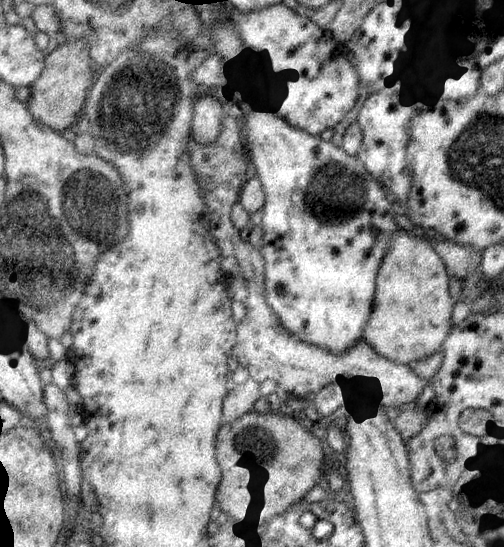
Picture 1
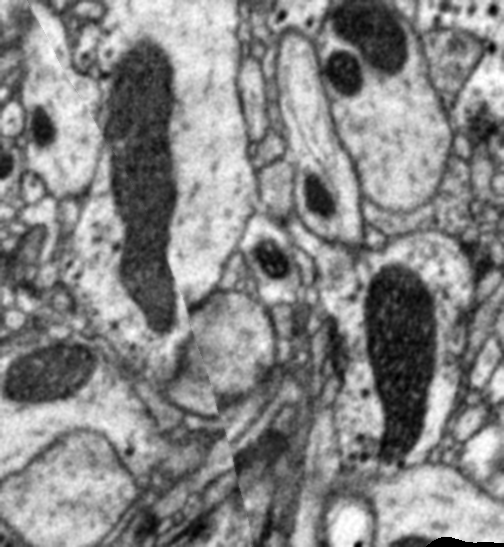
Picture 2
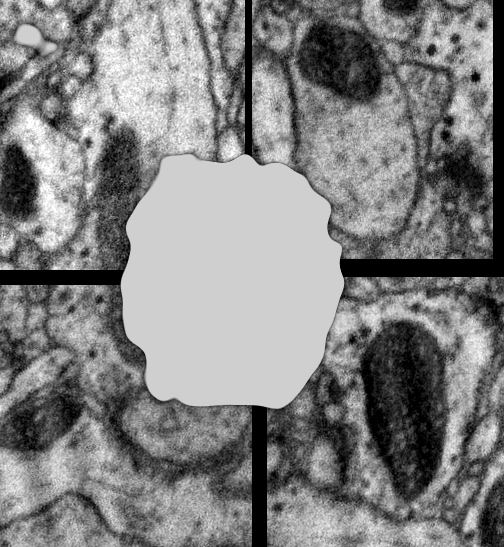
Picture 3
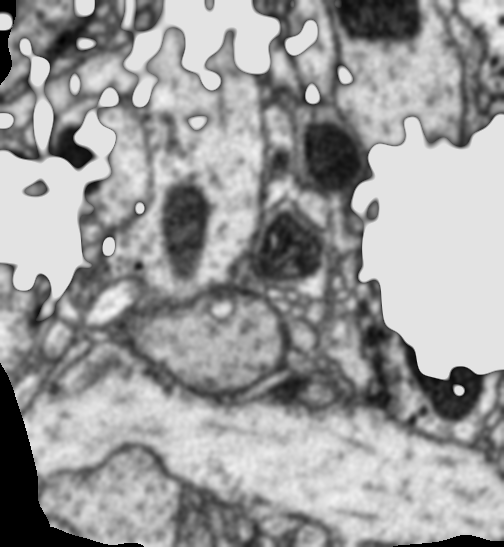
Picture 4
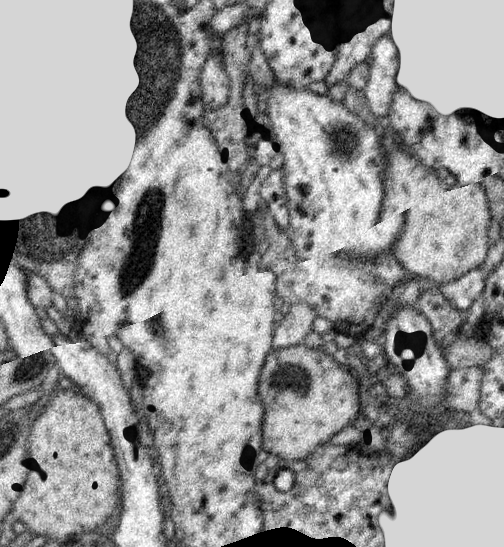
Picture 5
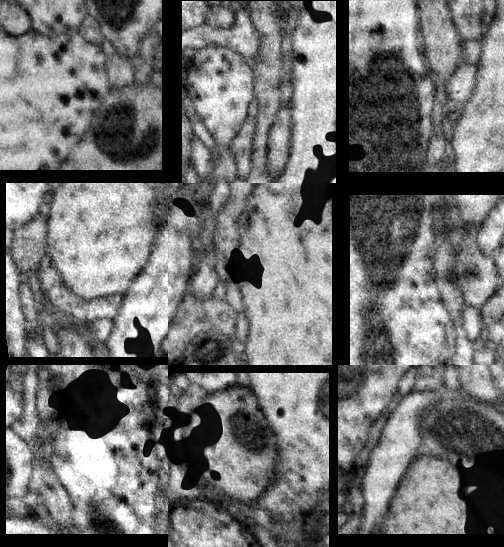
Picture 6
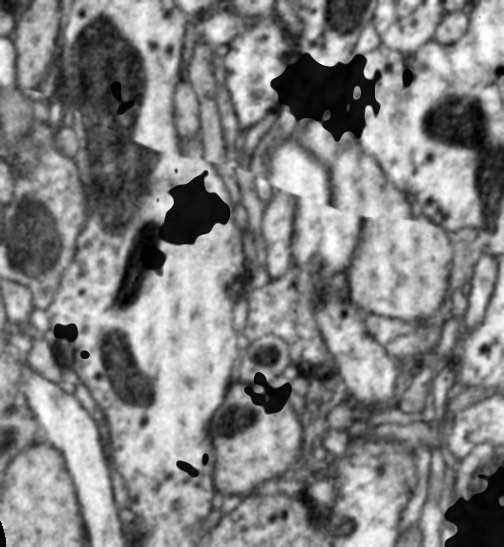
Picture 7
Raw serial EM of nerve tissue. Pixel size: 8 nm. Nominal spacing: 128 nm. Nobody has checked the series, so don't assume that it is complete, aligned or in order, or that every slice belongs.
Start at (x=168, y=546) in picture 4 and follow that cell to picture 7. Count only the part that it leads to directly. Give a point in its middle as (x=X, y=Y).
(x=36, y=538)

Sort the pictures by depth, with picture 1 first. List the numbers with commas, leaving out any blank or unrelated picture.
1, 5, 7, 6, 2, 3, 4

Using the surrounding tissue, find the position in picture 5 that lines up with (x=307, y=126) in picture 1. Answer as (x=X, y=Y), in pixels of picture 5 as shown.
(x=308, y=75)

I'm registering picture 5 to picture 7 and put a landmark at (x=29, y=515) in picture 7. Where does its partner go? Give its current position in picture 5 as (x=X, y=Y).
(x=72, y=476)

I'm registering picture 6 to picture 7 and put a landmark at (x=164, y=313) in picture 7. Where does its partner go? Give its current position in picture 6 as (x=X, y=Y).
(x=320, y=322)

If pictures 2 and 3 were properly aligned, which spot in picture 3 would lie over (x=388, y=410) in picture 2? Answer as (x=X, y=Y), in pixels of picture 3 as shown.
(x=391, y=472)

